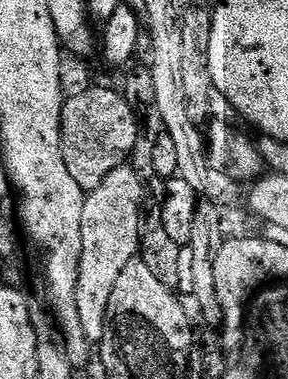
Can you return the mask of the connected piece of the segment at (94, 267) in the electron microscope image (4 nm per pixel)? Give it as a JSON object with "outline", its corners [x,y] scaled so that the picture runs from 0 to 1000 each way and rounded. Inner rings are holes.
{"outline":[[[431,430],[399,441],[344,493],[309,504],[288,536],[288,662],[267,749],[267,818],[295,889],[313,905],[344,905],[358,894],[385,768],[399,768],[399,747],[427,704],[479,675],[490,654],[483,599],[507,520],[510,501],[458,433]]]}

